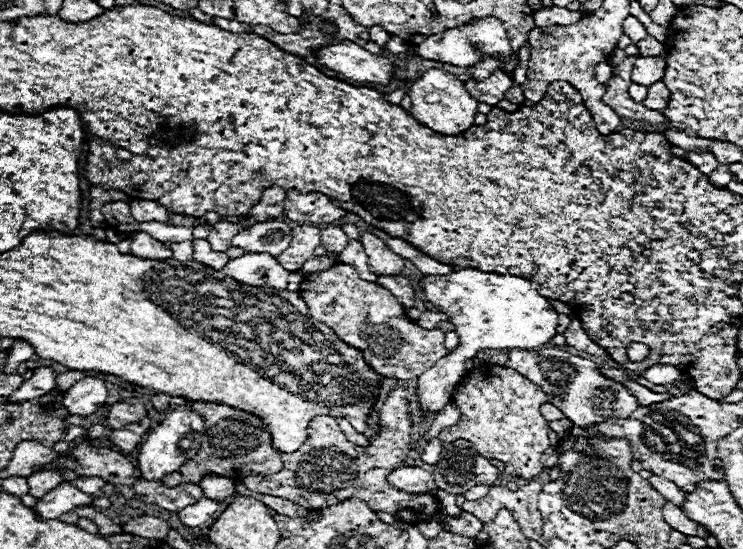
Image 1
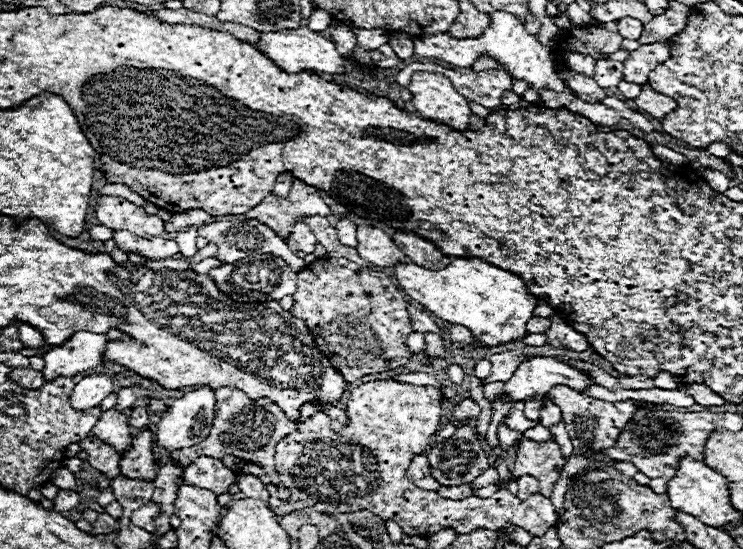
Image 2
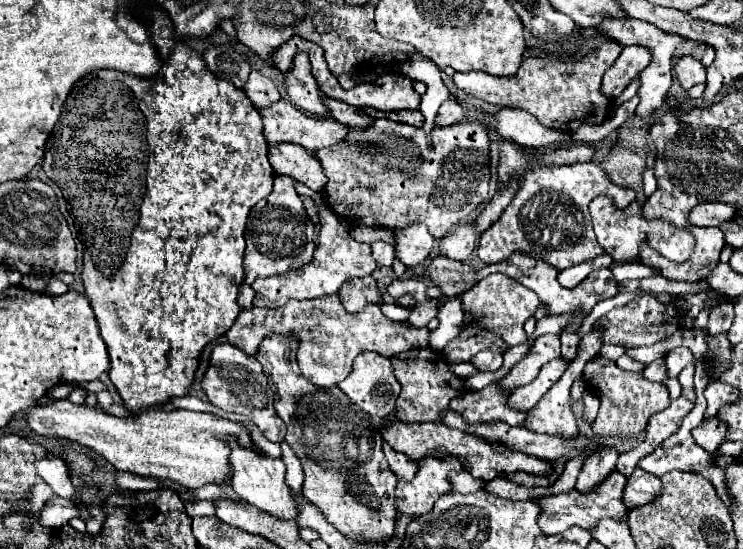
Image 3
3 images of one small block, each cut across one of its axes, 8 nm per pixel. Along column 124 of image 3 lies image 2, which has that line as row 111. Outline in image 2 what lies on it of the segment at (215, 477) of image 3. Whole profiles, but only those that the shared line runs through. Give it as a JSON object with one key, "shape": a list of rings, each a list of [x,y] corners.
{"shape":[[[414,72],[408,90],[412,92],[412,104],[420,118],[446,124],[452,130],[466,130],[472,116],[468,100],[458,94],[452,82],[444,74]]]}

